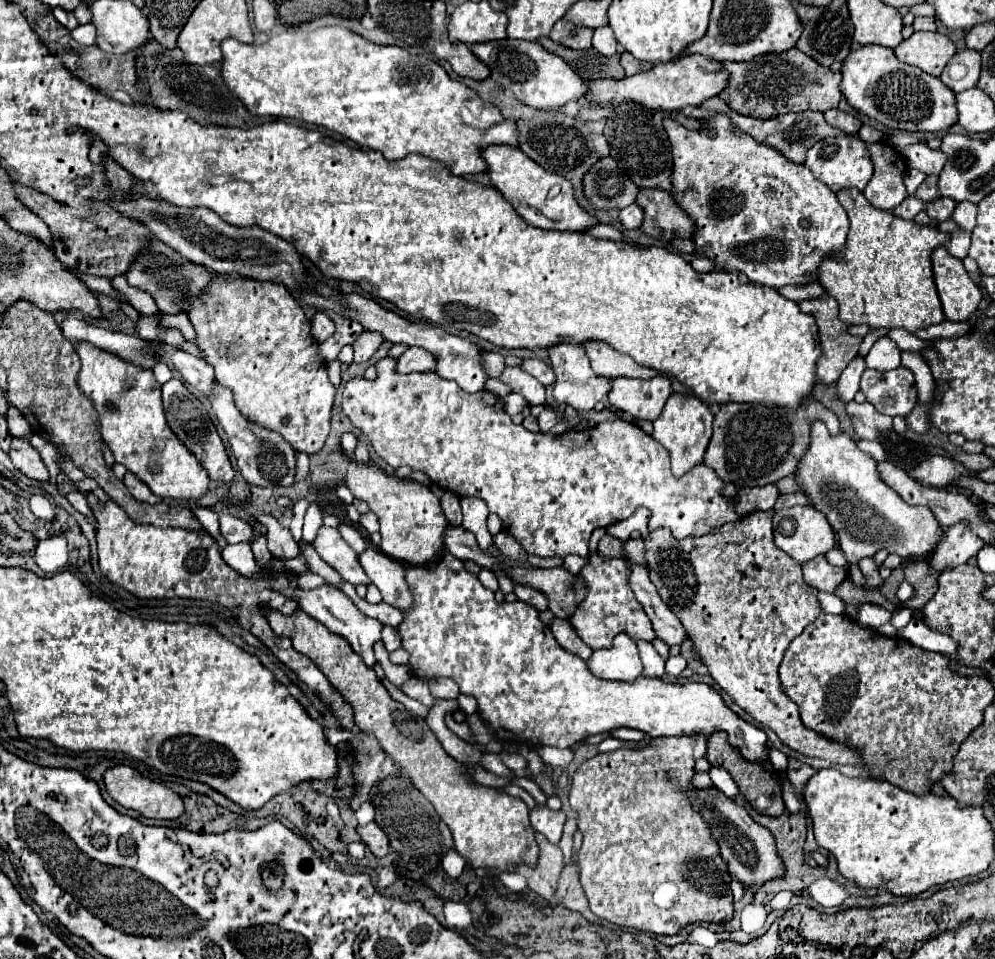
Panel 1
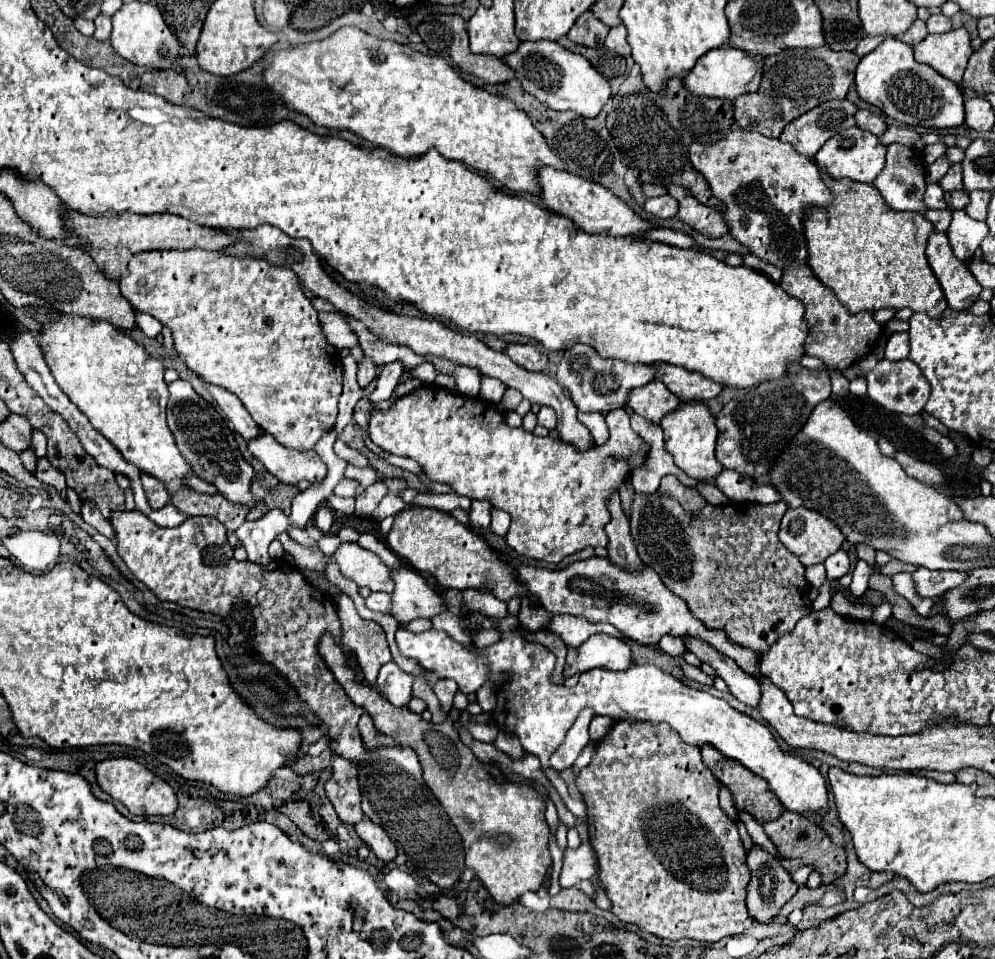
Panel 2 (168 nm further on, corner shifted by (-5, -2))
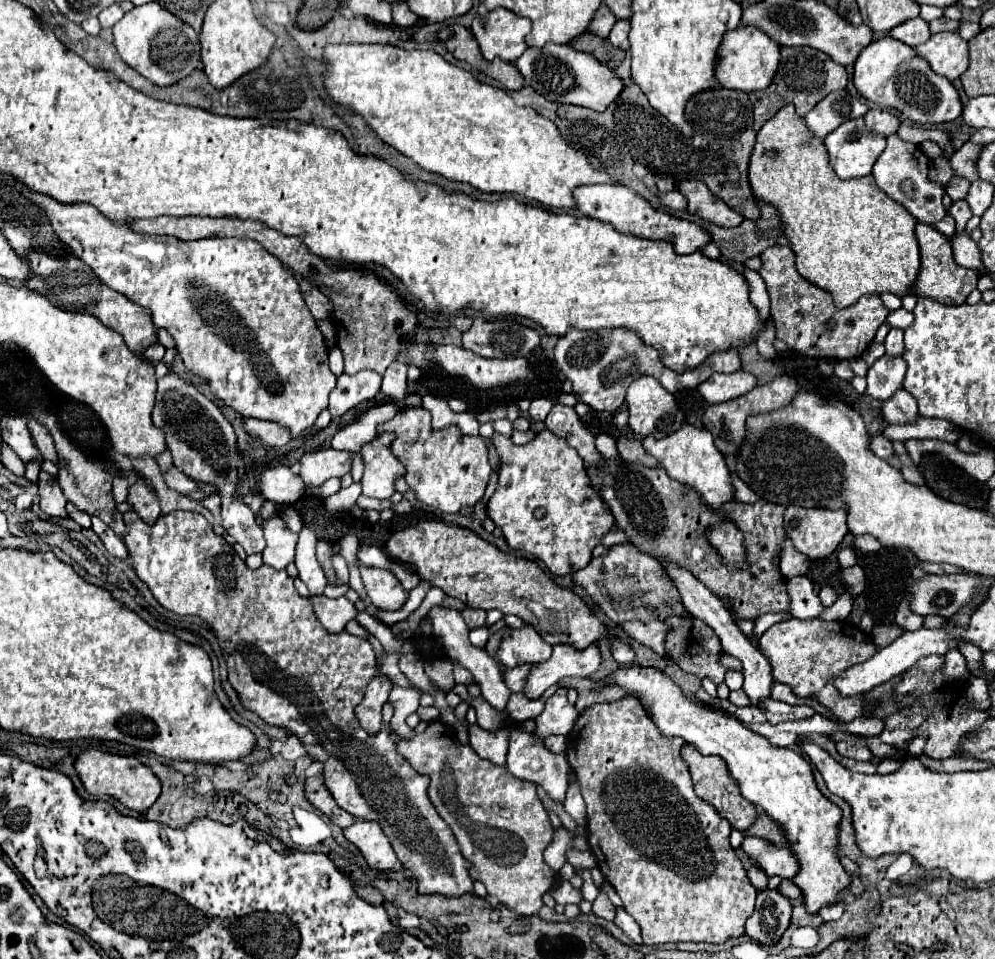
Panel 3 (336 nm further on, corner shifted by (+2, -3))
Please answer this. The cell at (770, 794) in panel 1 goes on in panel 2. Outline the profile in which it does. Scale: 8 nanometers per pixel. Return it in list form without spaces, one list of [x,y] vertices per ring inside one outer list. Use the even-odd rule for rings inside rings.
[[[703,745],[701,747],[701,753],[703,753],[703,761],[705,765],[711,769],[711,773],[729,787],[729,791],[733,793],[733,799],[735,799],[735,807],[737,809],[743,809],[747,813],[751,813],[757,821],[773,821],[777,817],[781,817],[781,813],[785,811],[781,801],[777,799],[775,793],[771,793],[769,785],[765,779],[757,777],[755,773],[751,773],[749,769],[745,769],[739,761],[733,761],[729,757],[725,757],[721,751],[713,749],[713,745]]]

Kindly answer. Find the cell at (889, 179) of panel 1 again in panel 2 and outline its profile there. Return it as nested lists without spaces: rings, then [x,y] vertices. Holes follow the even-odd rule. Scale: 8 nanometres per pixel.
[[[889,145],[885,169],[873,181],[873,185],[893,211],[925,211],[925,205],[921,203],[925,193],[925,161],[921,159],[919,151],[905,145]]]

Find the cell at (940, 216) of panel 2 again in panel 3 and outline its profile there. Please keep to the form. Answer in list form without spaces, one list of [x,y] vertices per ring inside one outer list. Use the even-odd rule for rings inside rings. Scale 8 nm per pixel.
[[[946,216],[944,220],[940,220],[938,224],[934,224],[934,228],[936,228],[938,232],[942,232],[944,236],[948,236],[948,238],[952,238],[952,236],[956,234],[956,222],[954,222],[952,216]]]

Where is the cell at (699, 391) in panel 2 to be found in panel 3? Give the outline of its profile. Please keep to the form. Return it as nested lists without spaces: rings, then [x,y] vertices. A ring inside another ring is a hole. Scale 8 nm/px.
[[[738,370],[734,374],[714,374],[710,376],[704,384],[698,386],[698,392],[710,402],[710,404],[720,404],[734,400],[752,388],[758,386],[758,378],[752,372]]]

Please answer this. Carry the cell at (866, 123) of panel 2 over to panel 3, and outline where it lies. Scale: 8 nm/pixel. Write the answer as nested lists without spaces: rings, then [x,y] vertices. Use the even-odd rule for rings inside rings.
[[[880,108],[868,110],[864,120],[866,120],[866,126],[870,126],[870,130],[874,130],[878,134],[886,134],[886,136],[896,134],[896,130],[900,126],[900,120],[894,114],[890,114],[888,110],[880,110]]]

